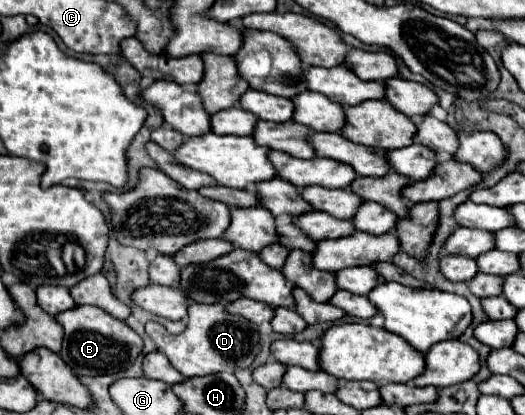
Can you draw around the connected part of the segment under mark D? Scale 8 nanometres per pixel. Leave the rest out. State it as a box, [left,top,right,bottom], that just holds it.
[145,303,259,377]

